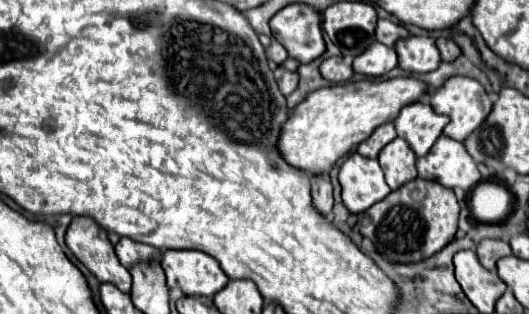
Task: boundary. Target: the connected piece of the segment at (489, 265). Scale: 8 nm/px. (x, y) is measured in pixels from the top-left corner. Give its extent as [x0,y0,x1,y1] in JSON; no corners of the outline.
[476,239,512,273]

